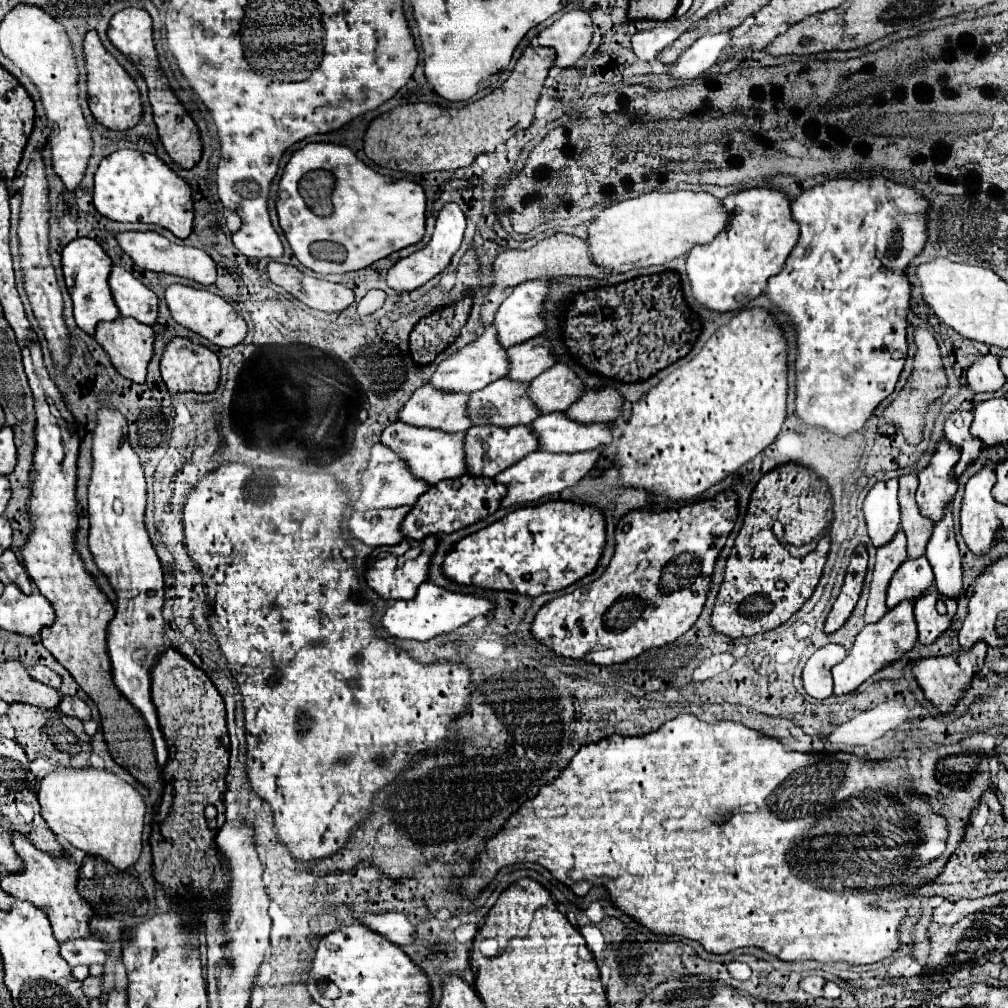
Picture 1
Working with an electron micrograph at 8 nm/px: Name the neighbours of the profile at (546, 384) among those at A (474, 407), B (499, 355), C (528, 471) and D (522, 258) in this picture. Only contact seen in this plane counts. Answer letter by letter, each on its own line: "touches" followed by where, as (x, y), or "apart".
A: touches (531, 400)
B: apart
C: apart
D: apart

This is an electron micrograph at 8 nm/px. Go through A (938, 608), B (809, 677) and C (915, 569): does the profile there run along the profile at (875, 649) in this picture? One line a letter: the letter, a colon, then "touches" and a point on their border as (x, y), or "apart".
A: touches (915, 621)
B: touches (831, 673)
C: touches (901, 600)

